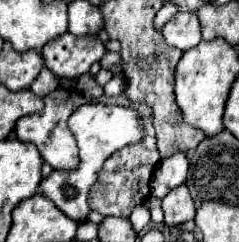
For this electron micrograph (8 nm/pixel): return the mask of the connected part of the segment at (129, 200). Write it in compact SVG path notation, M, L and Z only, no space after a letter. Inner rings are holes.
M125 96L119 98L105 98L103 102L117 102L120 106L127 108L135 108L139 112L139 120L143 126L143 140L139 144L128 145L127 148L117 150L113 156L109 156L99 172L99 178L95 182L95 186L89 192L89 206L91 210L105 214L105 216L121 216L127 218L133 210L133 206L141 204L147 196L149 196L149 180L151 174L157 166L157 162L161 160L159 152L157 152L157 144L155 144L155 130L151 124L151 112L143 112L143 104L131 104Z

